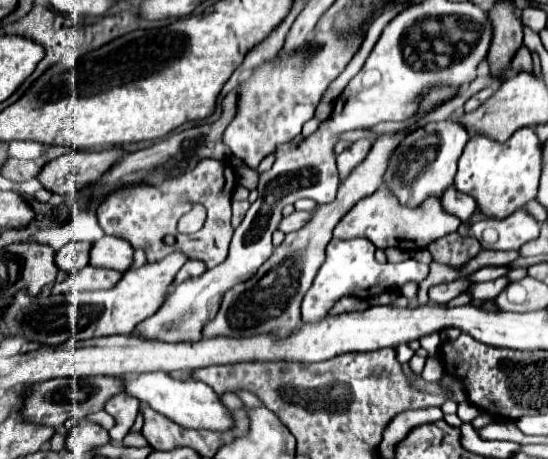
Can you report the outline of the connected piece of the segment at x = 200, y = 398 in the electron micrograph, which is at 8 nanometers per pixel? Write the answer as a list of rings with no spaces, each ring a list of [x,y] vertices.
[[[163,371],[157,373],[141,373],[137,377],[125,377],[123,381],[123,391],[131,397],[137,397],[141,403],[147,403],[149,407],[153,407],[155,411],[159,411],[161,415],[169,417],[171,421],[183,425],[183,427],[195,427],[195,429],[229,429],[231,427],[231,419],[229,419],[229,411],[221,405],[219,395],[205,385],[203,381],[177,381],[173,377],[169,377]]]

